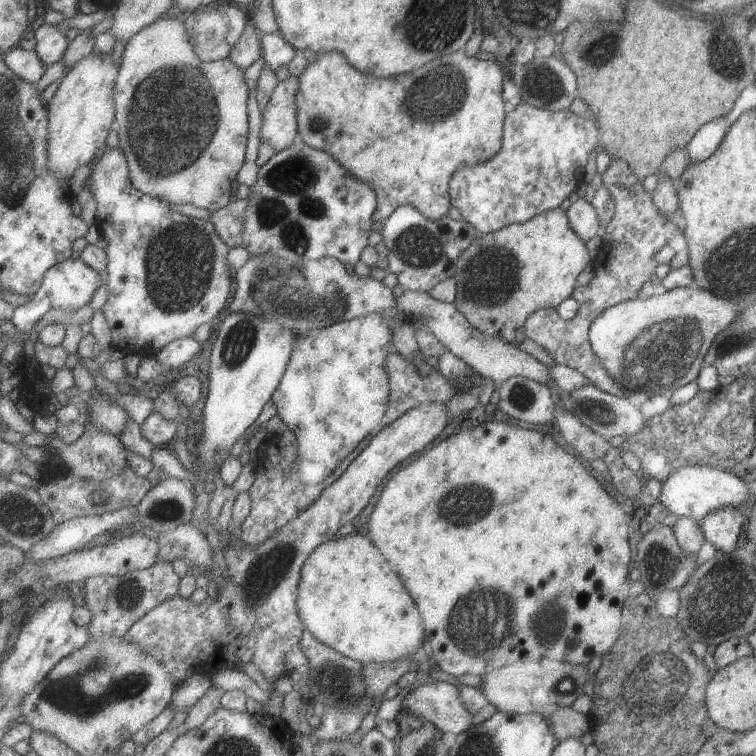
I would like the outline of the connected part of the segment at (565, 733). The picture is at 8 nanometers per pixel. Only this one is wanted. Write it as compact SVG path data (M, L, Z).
M559 707L547 718L552 722L553 733L559 741L569 738L581 739L590 730L589 715L576 712L570 707Z

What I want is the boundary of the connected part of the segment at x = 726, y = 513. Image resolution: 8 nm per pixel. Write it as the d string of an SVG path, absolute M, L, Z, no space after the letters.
M721 506L715 512L705 514L698 522L700 524L704 540L715 550L723 554L734 554L737 552L737 538L743 526L743 516L739 508L727 508Z

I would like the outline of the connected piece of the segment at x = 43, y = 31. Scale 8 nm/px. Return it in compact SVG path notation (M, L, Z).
M43 23L35 32L35 50L46 66L53 66L64 60L70 41L59 25Z

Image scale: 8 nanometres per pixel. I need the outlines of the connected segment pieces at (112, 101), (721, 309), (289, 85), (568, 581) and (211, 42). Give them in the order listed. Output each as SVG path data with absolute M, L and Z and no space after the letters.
M97 52L85 56L68 70L61 79L55 96L49 102L48 125L48 168L69 183L73 180L77 168L89 164L99 153L99 148L107 146L107 136L111 129L116 128L116 86L120 75L120 66L109 56L99 56Z
M695 286L672 288L647 298L637 296L635 299L614 304L601 312L589 327L589 344L592 345L593 352L602 360L605 372L608 372L621 388L631 392L649 391L654 395L669 397L679 386L691 382L697 376L704 366L704 356L709 345L718 332L733 322L741 308L743 307L735 304L733 300L717 298L712 292Z
M290 76L281 81L271 96L267 109L262 112L260 141L273 146L279 153L290 148L299 132L299 109L297 96L301 90L301 80Z
M486 422L473 429L448 436L402 469L398 469L381 492L379 500L365 528L365 535L381 549L381 554L397 572L401 572L404 586L413 596L426 623L426 639L432 646L432 662L436 669L458 678L463 674L487 677L501 668L544 659L564 661L573 665L587 665L593 656L604 656L620 637L621 606L627 596L629 572L629 544L627 524L622 506L615 502L599 482L581 466L579 458L560 445L551 435L527 430L507 422Z
M224 1L209 4L205 8L193 11L186 18L185 24L201 60L213 62L230 56L231 50L235 48L235 44L243 36L249 20L250 14L246 8L237 6L230 1Z

